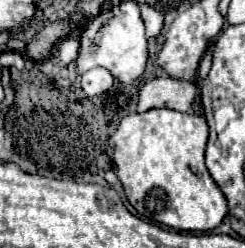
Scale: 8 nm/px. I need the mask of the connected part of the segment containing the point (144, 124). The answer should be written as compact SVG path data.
M149 109L145 113L133 113L121 119L117 131L109 137L113 147L113 161L117 167L117 177L125 189L129 203L139 215L157 221L161 225L173 227L177 231L211 231L221 225L227 215L227 199L219 191L217 183L211 179L205 167L205 145L209 127L203 115L179 113L171 109Z

